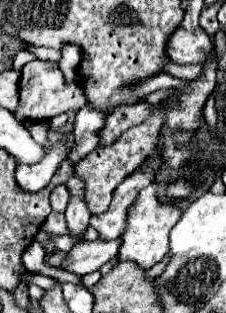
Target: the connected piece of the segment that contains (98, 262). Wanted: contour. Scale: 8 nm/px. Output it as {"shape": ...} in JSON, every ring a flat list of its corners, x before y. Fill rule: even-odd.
{"shape":[[84,240,68,252,68,258,64,260,62,268,82,276,82,274,100,270,102,264,118,256,116,252,118,252,118,240,108,240,108,242,106,240,92,240,92,242]]}

